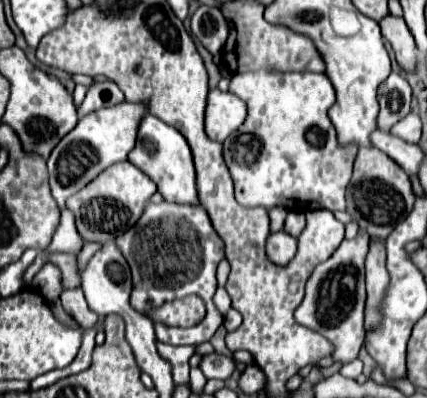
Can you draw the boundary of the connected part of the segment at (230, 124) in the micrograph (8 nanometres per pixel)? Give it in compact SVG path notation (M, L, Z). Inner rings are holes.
M218 88L208 92L208 102L206 102L206 116L204 116L204 130L210 140L214 142L224 142L246 118L246 104L236 98L230 92L220 92Z

